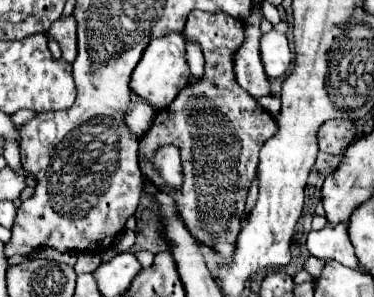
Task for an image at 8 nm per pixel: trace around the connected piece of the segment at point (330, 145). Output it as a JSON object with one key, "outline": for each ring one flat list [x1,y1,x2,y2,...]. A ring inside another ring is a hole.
{"outline":[[327,120,319,130,319,150,341,156,357,138,357,124,353,120]]}

